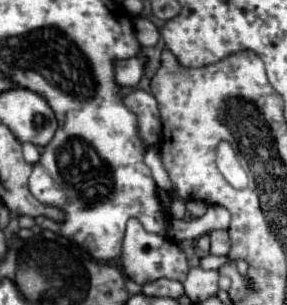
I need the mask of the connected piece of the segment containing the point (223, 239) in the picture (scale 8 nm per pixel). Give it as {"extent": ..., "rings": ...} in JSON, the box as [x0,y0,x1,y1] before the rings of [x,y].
{"extent":[210,230,230,256],"rings":[[[214,230],[210,234],[210,240],[212,240],[212,248],[210,248],[210,254],[214,256],[226,256],[230,252],[230,236],[228,236],[228,230]]]}

